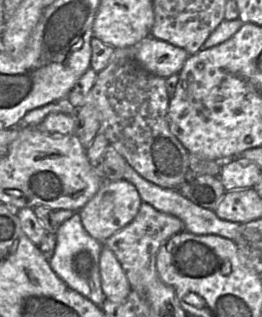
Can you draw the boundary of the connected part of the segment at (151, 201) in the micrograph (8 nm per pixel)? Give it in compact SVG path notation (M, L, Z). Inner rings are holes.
M127 165L123 180L128 181L137 189L142 202L154 207L156 210L178 217L184 223L184 230L196 235L214 234L233 240L241 223L231 222L219 218L214 211L203 208L187 198L177 190L161 188L142 178L130 165Z

